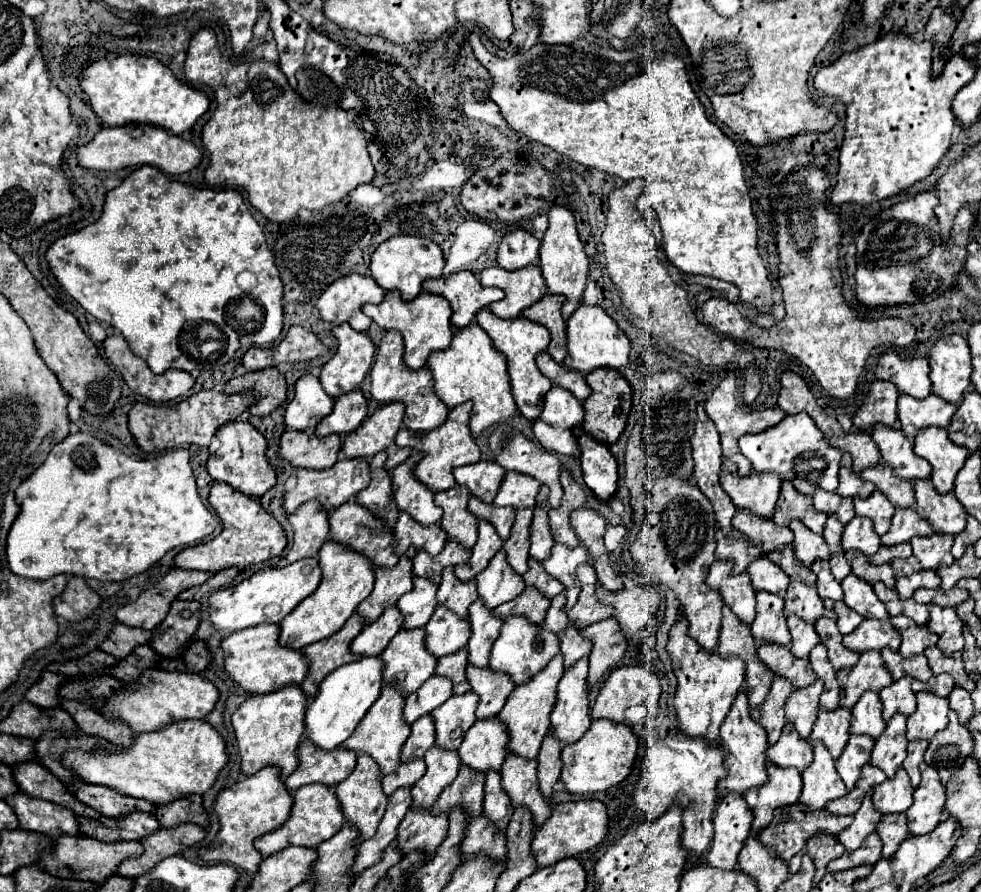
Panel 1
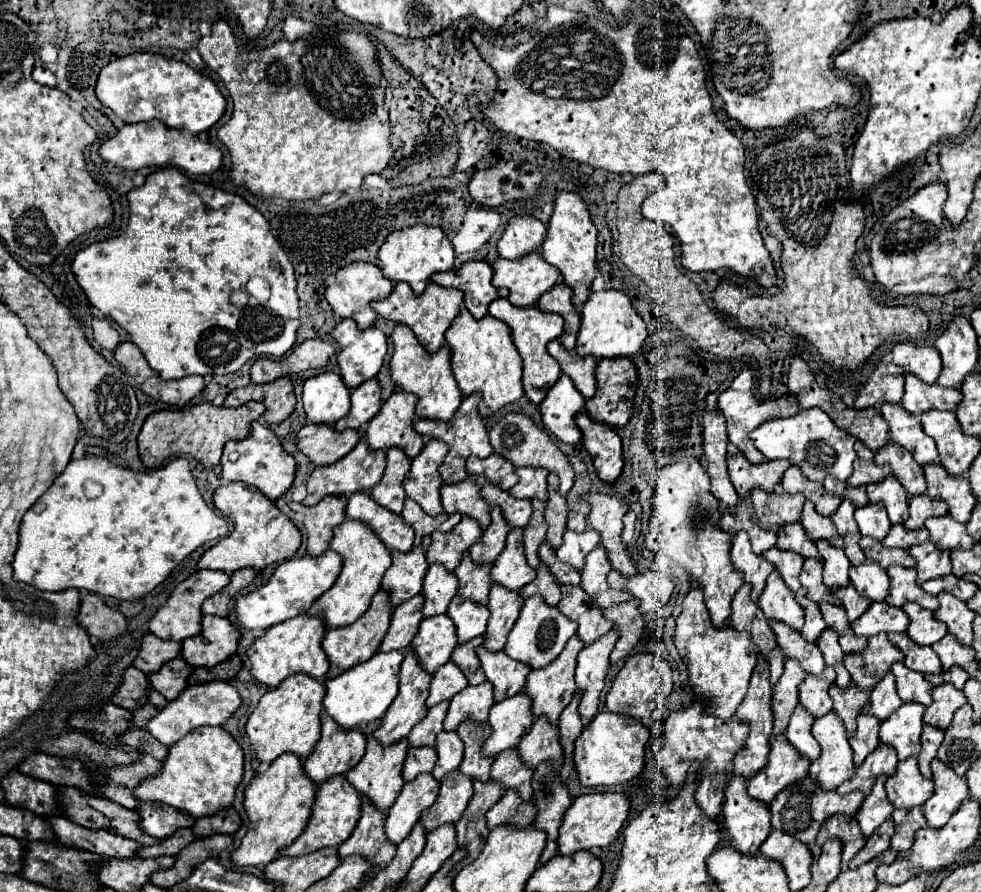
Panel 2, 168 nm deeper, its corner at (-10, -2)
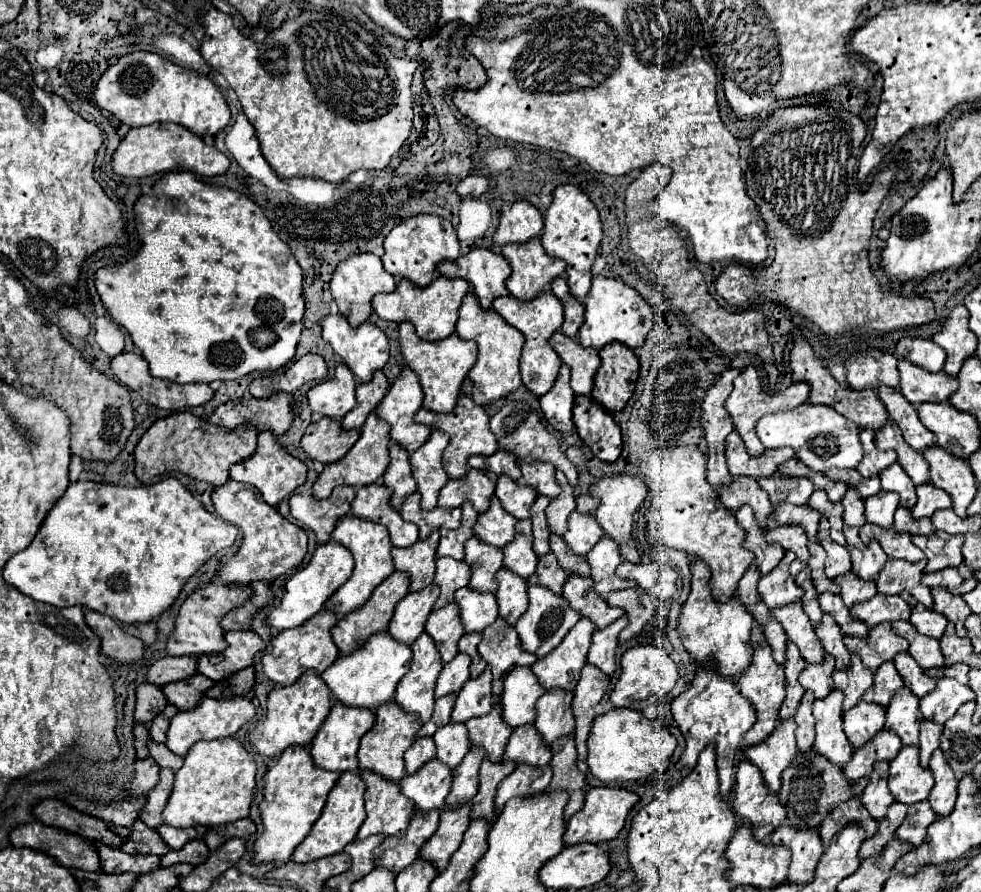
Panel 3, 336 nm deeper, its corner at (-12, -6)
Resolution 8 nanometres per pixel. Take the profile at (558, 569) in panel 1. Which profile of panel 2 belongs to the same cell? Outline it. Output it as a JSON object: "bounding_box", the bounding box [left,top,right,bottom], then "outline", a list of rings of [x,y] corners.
{"bounding_box":[557,530,599,570],"outline":[[[565,530],[563,534],[563,544],[557,548],[557,558],[561,562],[571,564],[573,568],[581,570],[585,564],[585,556],[599,546],[599,532],[595,530],[585,530],[585,532],[573,532]]]}

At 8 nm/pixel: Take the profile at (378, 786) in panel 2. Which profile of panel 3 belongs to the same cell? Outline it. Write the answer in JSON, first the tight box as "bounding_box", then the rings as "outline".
{"bounding_box":[359,702,421,782],"outline":[[[395,702],[393,706],[385,706],[385,710],[375,710],[375,724],[373,728],[361,738],[359,746],[359,770],[369,770],[381,774],[391,782],[399,782],[405,778],[405,760],[403,754],[415,742],[415,734],[421,726],[417,726],[417,718],[413,714],[405,714]]]}

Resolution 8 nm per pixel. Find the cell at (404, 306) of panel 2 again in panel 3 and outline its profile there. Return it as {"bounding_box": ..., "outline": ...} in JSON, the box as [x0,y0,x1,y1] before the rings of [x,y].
{"bounding_box":[373,278,469,342],"outline":[[[435,278],[429,286],[417,290],[411,282],[401,280],[391,294],[377,294],[373,298],[373,310],[383,320],[391,322],[411,322],[417,330],[417,336],[427,342],[437,342],[455,332],[455,324],[459,318],[459,306],[469,292],[469,284],[461,278],[447,280],[447,278]]]}

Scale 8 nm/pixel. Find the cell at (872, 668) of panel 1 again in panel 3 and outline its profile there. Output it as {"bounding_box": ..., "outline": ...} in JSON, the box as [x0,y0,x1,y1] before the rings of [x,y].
{"bounding_box":[845,624,909,672],"outline":[[[881,624],[869,628],[867,638],[849,638],[845,636],[845,646],[851,654],[857,654],[865,668],[877,672],[877,668],[885,662],[891,662],[899,652],[909,650],[909,642],[897,636],[891,630],[891,624]]]}

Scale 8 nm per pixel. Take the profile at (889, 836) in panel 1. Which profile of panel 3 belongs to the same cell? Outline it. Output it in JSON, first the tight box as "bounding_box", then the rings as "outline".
{"bounding_box":[895,800,937,848],"outline":[[[927,800],[917,802],[917,804],[909,806],[907,816],[905,816],[903,824],[897,828],[895,836],[897,836],[899,840],[909,842],[909,844],[913,844],[913,846],[917,848],[917,846],[925,840],[925,830],[927,830],[927,826],[929,826],[935,818],[937,818],[937,816],[933,814],[933,810],[931,810],[931,806],[929,806]]]}

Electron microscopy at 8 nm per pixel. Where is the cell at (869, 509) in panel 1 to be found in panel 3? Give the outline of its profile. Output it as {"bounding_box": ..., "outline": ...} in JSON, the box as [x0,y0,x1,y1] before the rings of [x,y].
{"bounding_box":[879,464,917,510],"outline":[[[899,464],[889,466],[889,470],[883,470],[879,474],[881,478],[881,490],[889,490],[889,492],[897,492],[899,494],[899,506],[911,510],[917,502],[915,496],[915,486],[909,480],[909,476],[901,470]]]}

